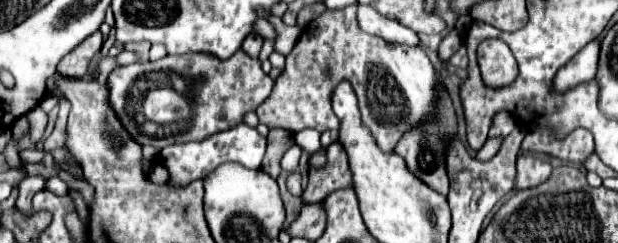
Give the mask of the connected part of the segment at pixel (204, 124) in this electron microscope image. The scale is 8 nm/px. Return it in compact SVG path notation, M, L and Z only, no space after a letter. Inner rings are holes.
M243 52L243 60L233 54L227 62L219 62L211 54L181 54L165 56L157 62L137 62L119 66L107 76L109 104L113 106L121 124L141 146L165 148L179 142L209 138L221 130L229 130L243 122L247 112L253 112L273 88L273 80L261 70L261 62ZM147 74L175 74L183 82L181 88L173 84L159 86L145 82Z

